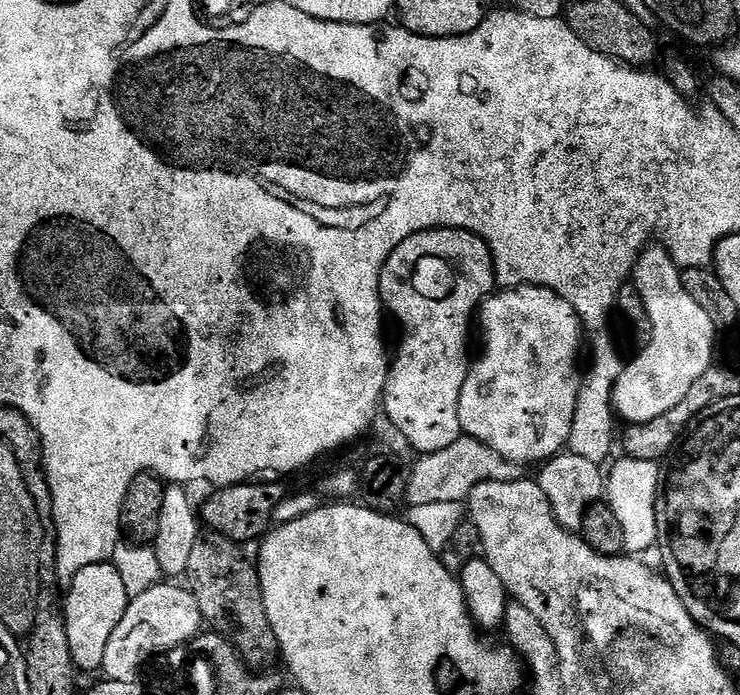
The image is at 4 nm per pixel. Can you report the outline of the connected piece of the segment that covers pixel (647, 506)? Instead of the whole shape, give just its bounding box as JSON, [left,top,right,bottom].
[606,455,662,554]

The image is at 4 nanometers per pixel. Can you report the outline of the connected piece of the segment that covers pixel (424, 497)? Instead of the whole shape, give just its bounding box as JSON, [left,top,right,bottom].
[407,435,525,506]

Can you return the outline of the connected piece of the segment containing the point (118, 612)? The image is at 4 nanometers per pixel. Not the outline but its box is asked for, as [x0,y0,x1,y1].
[62,562,129,673]

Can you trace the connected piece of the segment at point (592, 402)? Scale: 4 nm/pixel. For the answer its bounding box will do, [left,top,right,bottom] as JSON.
[568,340,626,465]

